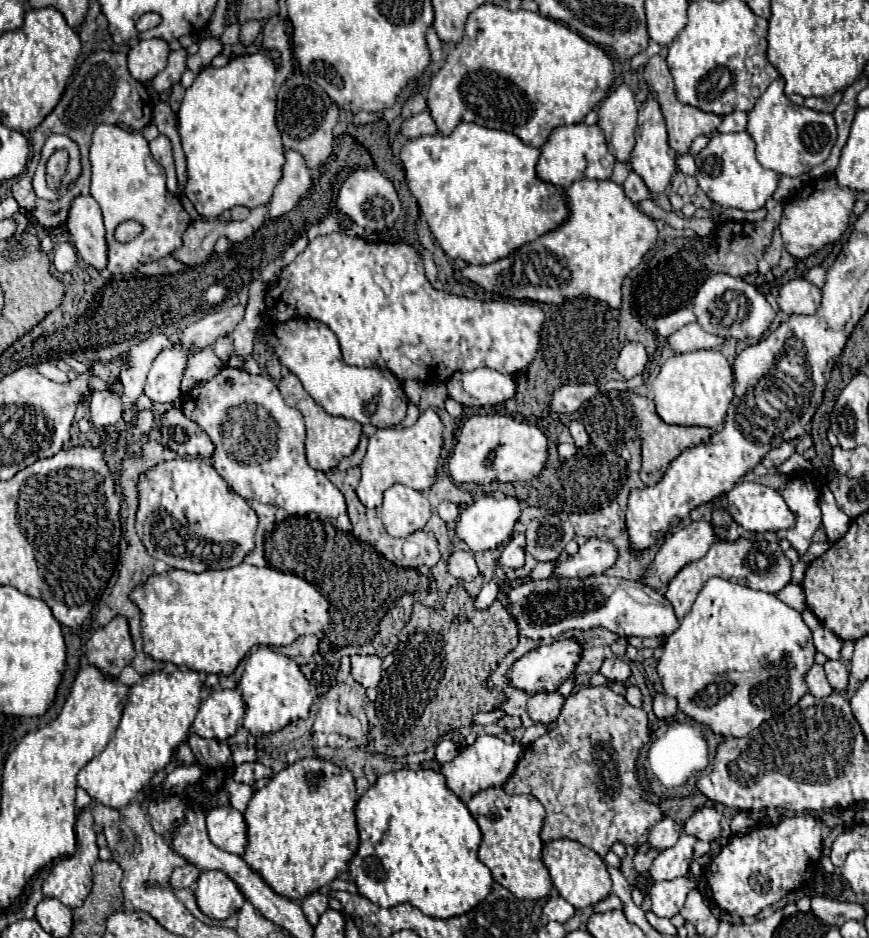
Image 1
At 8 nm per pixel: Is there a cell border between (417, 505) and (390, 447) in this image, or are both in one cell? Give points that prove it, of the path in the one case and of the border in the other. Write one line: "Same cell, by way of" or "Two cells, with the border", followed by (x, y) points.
Two cells, with the border (379, 512), (383, 504), (384, 492), (388, 490), (388, 488), (394, 486), (394, 484), (404, 484), (404, 486), (409, 486), (414, 490), (424, 492)

